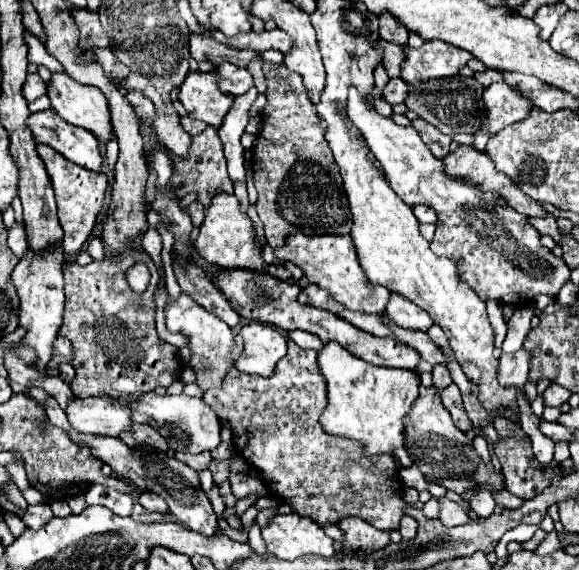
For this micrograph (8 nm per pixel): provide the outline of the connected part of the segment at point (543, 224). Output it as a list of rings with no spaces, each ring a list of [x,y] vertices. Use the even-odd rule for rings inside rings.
[[[553,216],[547,218],[529,218],[529,222],[539,230],[539,234],[549,234],[557,244],[561,242],[561,232],[557,228],[557,222]]]

